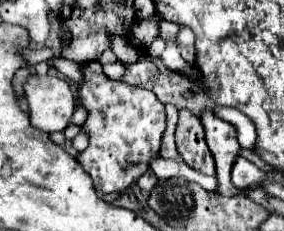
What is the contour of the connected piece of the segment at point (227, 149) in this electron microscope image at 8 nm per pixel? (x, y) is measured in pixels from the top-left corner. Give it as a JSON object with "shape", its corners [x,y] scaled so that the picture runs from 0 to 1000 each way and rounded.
{"shape":[[[715,481],[708,532],[722,550],[722,610],[757,688],[757,766],[764,766],[764,835],[799,853],[863,853],[863,827],[813,792],[813,723],[842,671],[835,567],[820,541],[757,506],[743,481]]]}

